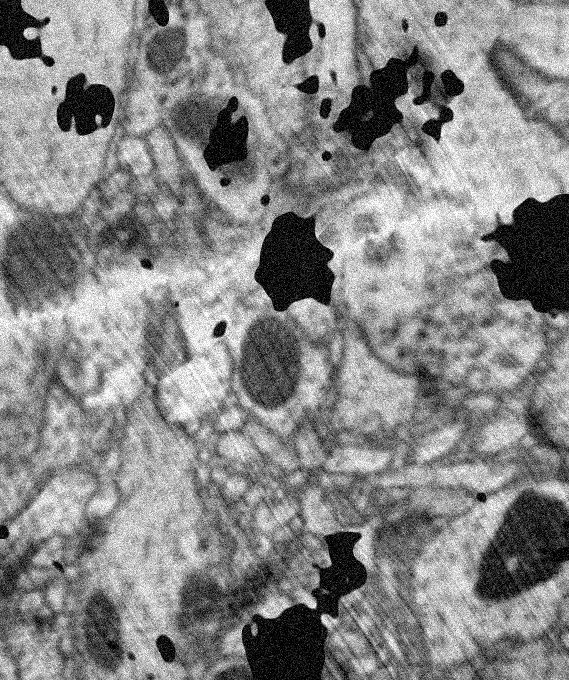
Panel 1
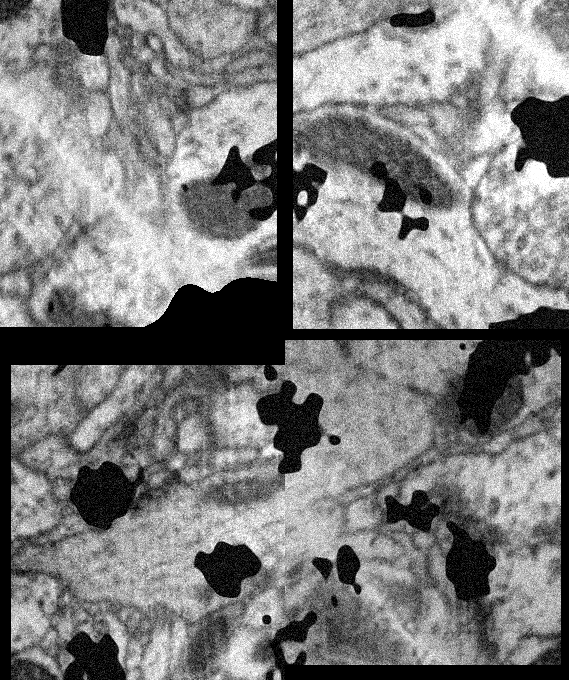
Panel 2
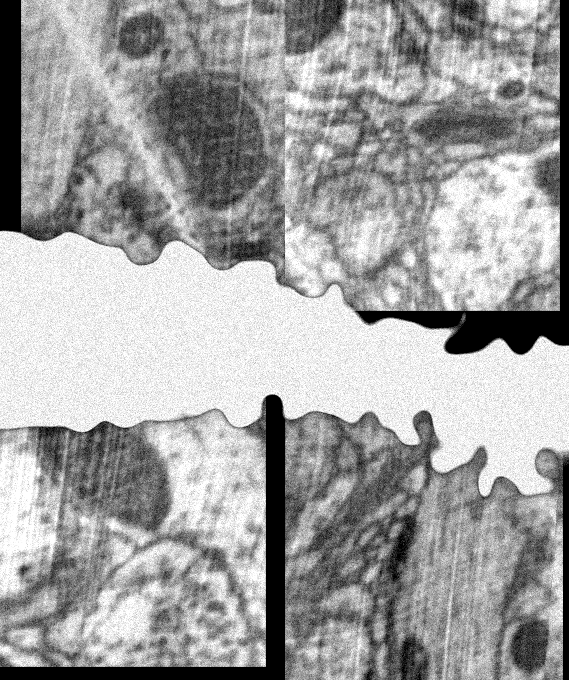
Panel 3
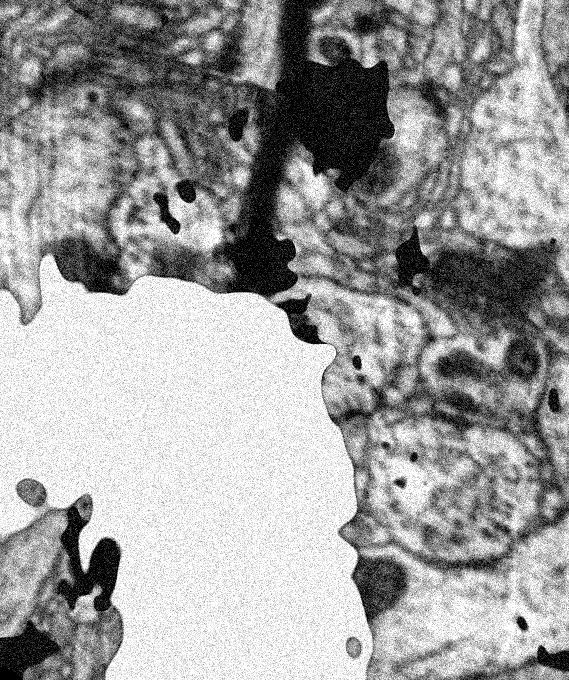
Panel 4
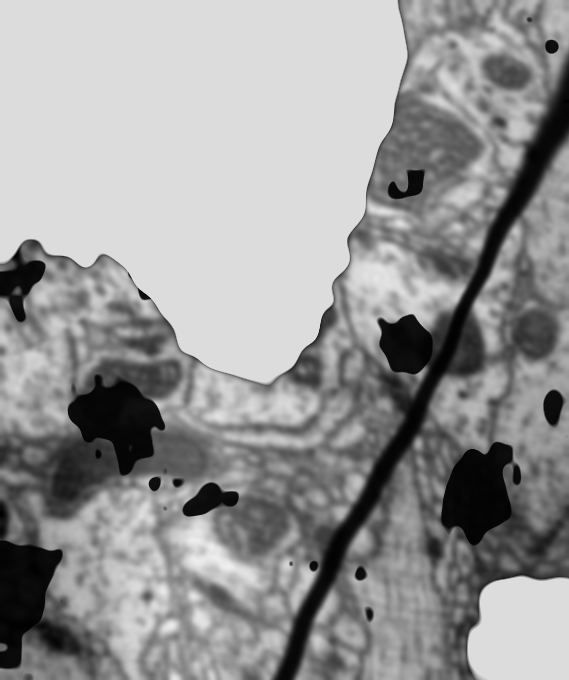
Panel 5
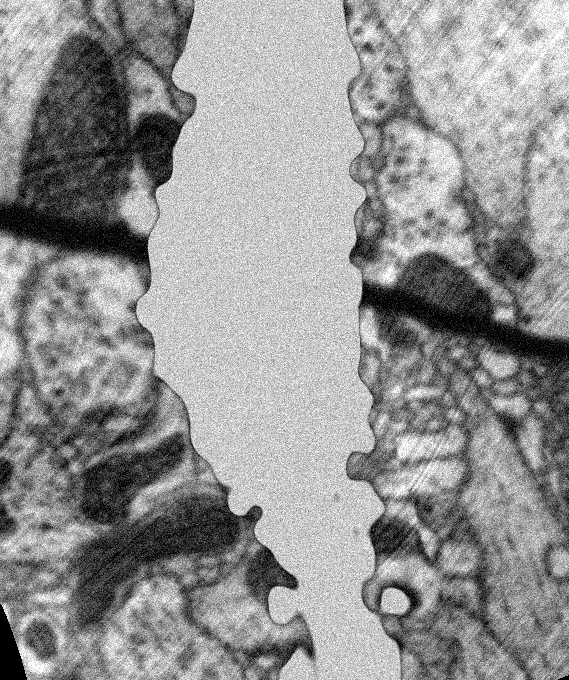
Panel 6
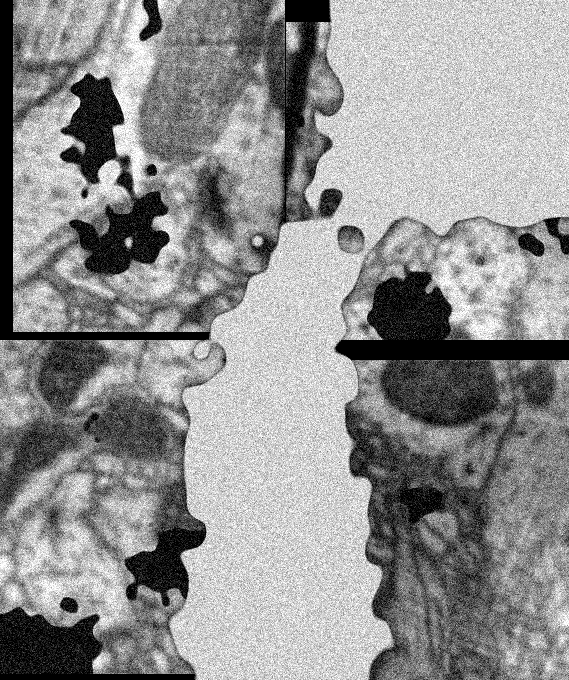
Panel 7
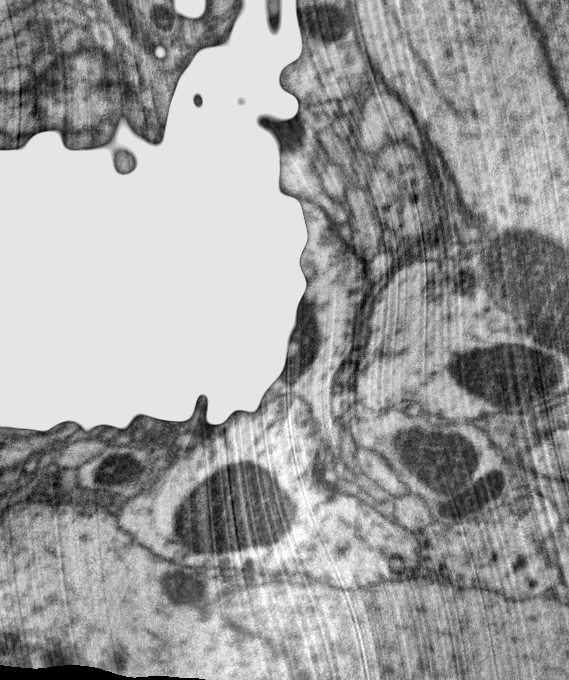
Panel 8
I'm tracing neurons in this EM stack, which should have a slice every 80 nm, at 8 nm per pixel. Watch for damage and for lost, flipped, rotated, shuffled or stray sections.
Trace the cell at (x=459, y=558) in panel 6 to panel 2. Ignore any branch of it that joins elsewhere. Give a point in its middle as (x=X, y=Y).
(x=263, y=610)

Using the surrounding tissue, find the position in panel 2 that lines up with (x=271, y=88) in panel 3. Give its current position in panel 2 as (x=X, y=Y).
(x=350, y=2)

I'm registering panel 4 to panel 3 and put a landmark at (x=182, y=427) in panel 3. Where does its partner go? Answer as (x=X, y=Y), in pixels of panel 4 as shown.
(x=381, y=649)

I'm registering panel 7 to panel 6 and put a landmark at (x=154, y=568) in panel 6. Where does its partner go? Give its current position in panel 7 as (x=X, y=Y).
(x=82, y=463)

